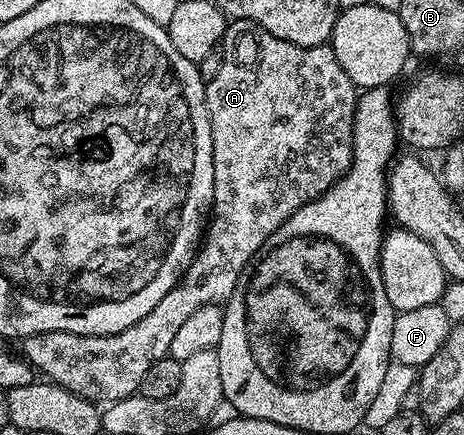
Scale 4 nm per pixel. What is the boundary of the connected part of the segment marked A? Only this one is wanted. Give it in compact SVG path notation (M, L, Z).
M238 17L225 26L219 56L221 62L215 75L205 81L215 171L211 216L193 262L185 268L180 281L147 311L147 315L143 315L143 319L139 319L139 323L123 331L111 335L75 335L71 331L46 329L30 332L33 334L21 345L20 352L25 360L42 378L88 401L112 403L136 394L151 363L169 356L171 339L175 339L184 320L199 311L199 307L228 301L247 266L270 240L274 228L308 201L323 196L325 190L348 170L353 158L353 108L357 106L359 93L347 71L339 67L332 44L299 47L271 35L271 31L259 27L259 23Z

